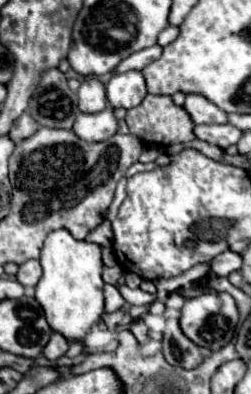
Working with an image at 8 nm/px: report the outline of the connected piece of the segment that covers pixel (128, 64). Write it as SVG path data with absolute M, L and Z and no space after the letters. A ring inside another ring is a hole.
M153 45L153 47L141 49L141 51L129 55L125 61L121 61L113 73L125 73L125 71L131 71L131 69L141 71L145 65L149 65L151 61L155 61L155 59L161 55L161 51L163 51L163 49L161 49L159 45Z

